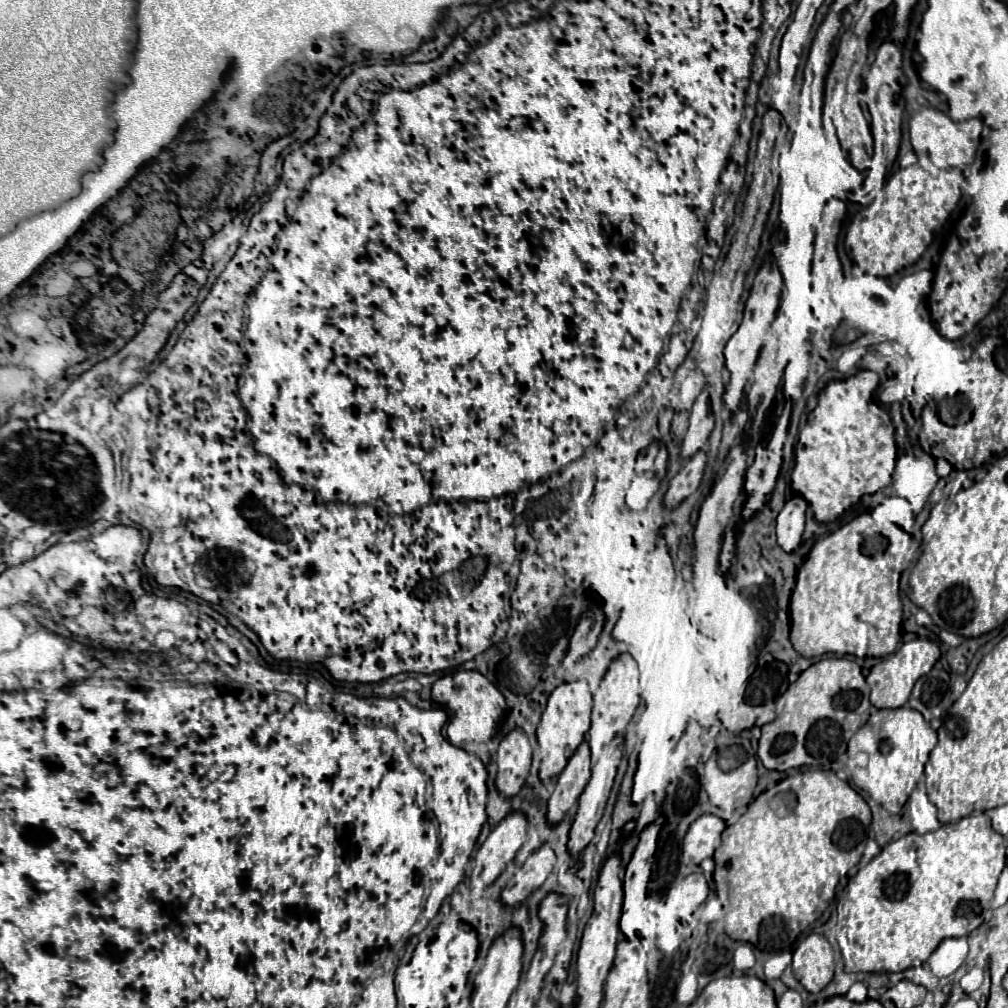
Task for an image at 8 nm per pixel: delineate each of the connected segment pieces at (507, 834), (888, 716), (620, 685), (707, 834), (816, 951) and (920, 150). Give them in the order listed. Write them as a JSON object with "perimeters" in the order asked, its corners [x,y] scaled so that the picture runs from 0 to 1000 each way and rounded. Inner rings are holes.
{"perimeters":[[[[519,807],[503,809],[475,840],[471,848],[471,860],[467,866],[469,884],[483,882],[503,860],[503,854],[511,850],[521,834],[523,814]]],[[[868,703],[862,715],[842,735],[844,773],[866,795],[878,801],[884,809],[890,809],[902,793],[904,785],[910,781],[910,775],[914,773],[916,761],[928,739],[930,727],[914,707],[908,707],[908,703]],[[854,751],[858,753],[856,757],[852,755]]],[[[624,648],[620,652],[612,652],[600,672],[594,678],[594,684],[588,691],[588,707],[586,707],[586,723],[582,727],[582,735],[586,741],[586,749],[594,749],[600,739],[604,739],[612,729],[618,729],[622,717],[626,715],[632,699],[635,697],[634,666],[632,658],[626,654]]],[[[695,809],[691,814],[688,814],[678,832],[678,856],[686,860],[705,850],[715,836],[717,822],[717,813],[709,809]]],[[[816,928],[799,930],[787,945],[789,971],[803,983],[813,985],[826,971],[826,943]]],[[[914,108],[904,116],[902,122],[902,130],[904,130],[904,142],[906,148],[912,156],[912,162],[916,166],[928,164],[932,168],[945,168],[945,166],[957,166],[963,164],[967,158],[967,150],[969,150],[969,134],[967,134],[967,118],[961,120],[953,120],[947,122],[943,120],[939,114],[936,114],[930,108]]]]}

